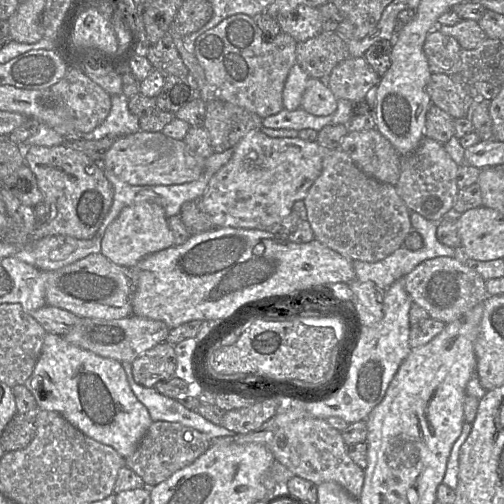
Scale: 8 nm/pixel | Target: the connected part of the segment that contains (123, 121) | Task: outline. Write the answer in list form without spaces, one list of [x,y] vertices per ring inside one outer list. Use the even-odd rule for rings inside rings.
[[[123,93],[111,95],[111,109],[106,119],[89,133],[79,134],[87,140],[100,140],[106,136],[121,137],[140,130],[139,118],[128,108],[129,98]]]

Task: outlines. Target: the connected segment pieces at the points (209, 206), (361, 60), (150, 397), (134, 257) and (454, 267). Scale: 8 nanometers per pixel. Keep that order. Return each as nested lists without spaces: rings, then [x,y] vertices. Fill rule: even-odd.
[[[261,129],[249,131],[234,147],[230,160],[210,179],[201,197],[214,227],[258,229],[279,233],[279,224],[293,204],[304,200],[322,171],[327,149],[318,142],[272,138]]]
[[[349,56],[333,68],[327,85],[337,99],[356,103],[365,99],[367,92],[378,85],[380,78],[364,56]]]
[[[121,363],[137,399],[147,408],[152,421],[179,422],[208,435],[211,439],[232,436],[235,433],[205,419],[198,412],[184,407],[177,399],[164,396],[154,387],[144,387],[138,384],[132,374],[132,363]]]
[[[139,202],[124,207],[107,227],[101,240],[101,251],[113,263],[131,268],[144,257],[174,245],[174,236],[164,209],[152,202]]]
[[[436,257],[425,260],[404,277],[405,290],[413,304],[424,308],[431,318],[449,324],[488,296],[486,281],[472,268],[452,257]]]

